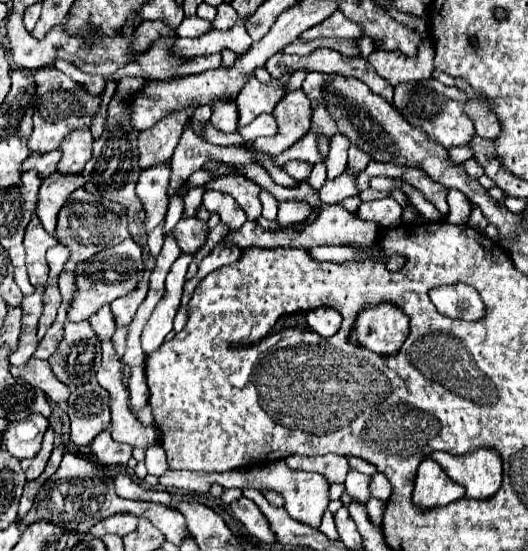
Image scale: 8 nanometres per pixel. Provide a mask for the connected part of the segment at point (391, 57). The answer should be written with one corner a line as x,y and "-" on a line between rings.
422,40
416,56
404,56
400,52
376,50
368,56
378,76
386,78
392,86
402,82
420,82
432,78
434,72
434,44
432,40

